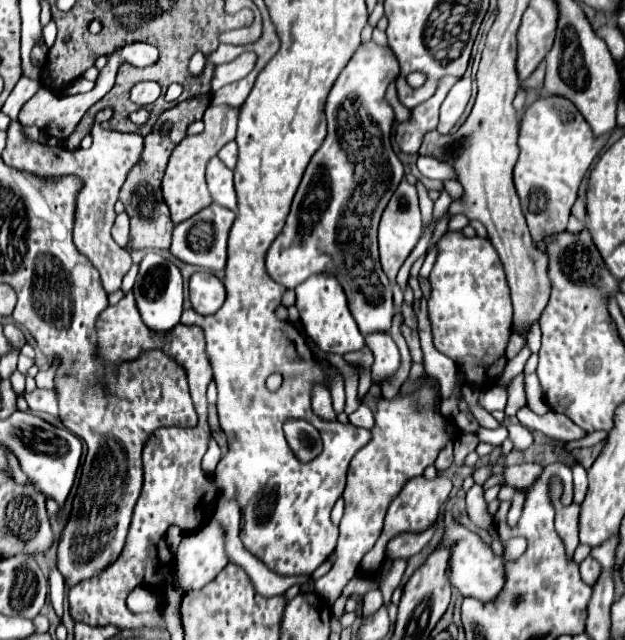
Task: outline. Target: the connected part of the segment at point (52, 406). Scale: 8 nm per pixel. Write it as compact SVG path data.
M34 389L34 391L24 391L22 397L28 401L32 411L46 411L50 415L58 415L58 403L56 403L56 393L48 389Z

